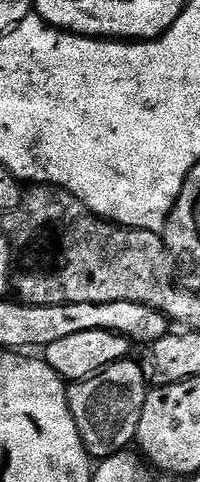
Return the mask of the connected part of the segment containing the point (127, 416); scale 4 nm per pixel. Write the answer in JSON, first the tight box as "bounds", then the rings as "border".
{"bounds":[68,359,151,459],"border":[[[126,359],[109,365],[94,377],[72,382],[68,386],[69,406],[75,419],[75,427],[79,427],[79,439],[83,439],[83,447],[90,458],[104,459],[124,453],[137,440],[139,415],[143,415],[143,403],[147,403],[147,395],[151,386],[145,379],[145,370],[133,359]]]}

